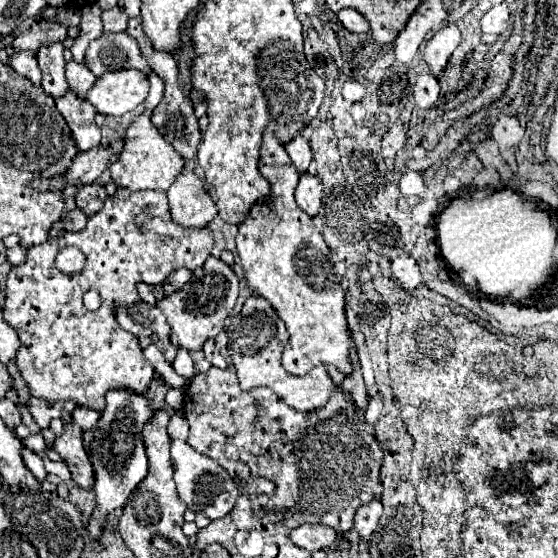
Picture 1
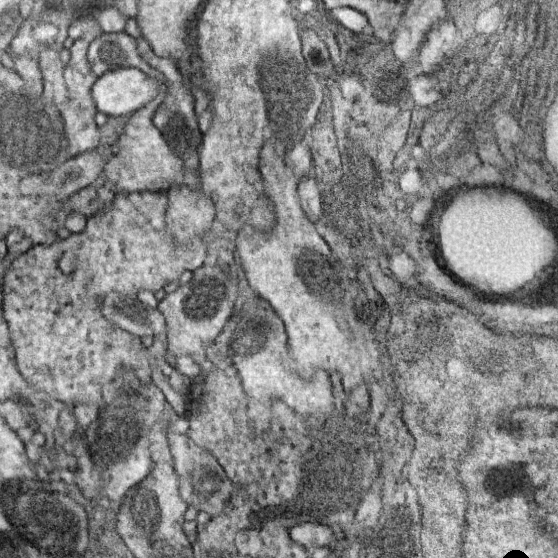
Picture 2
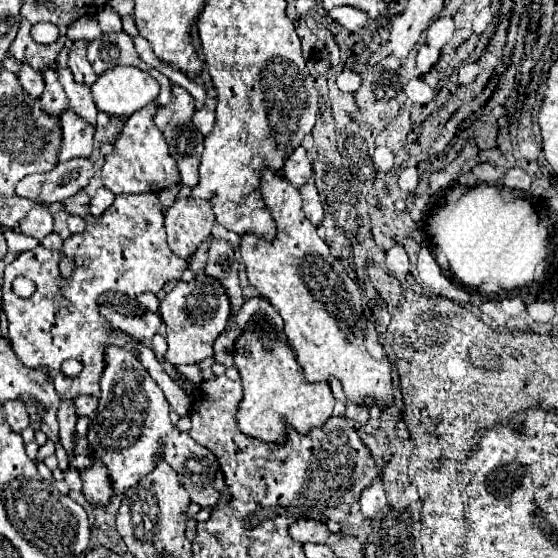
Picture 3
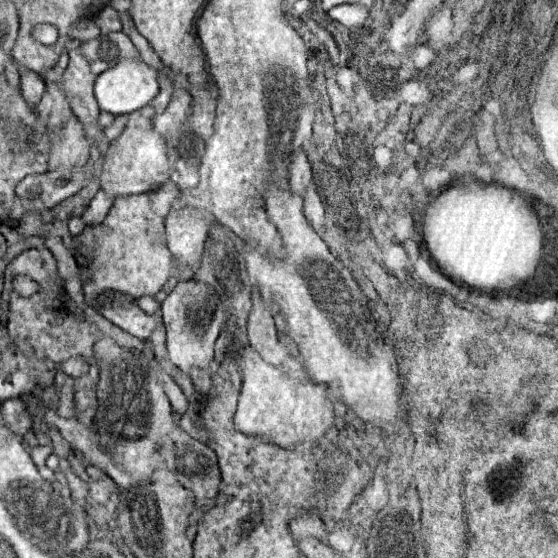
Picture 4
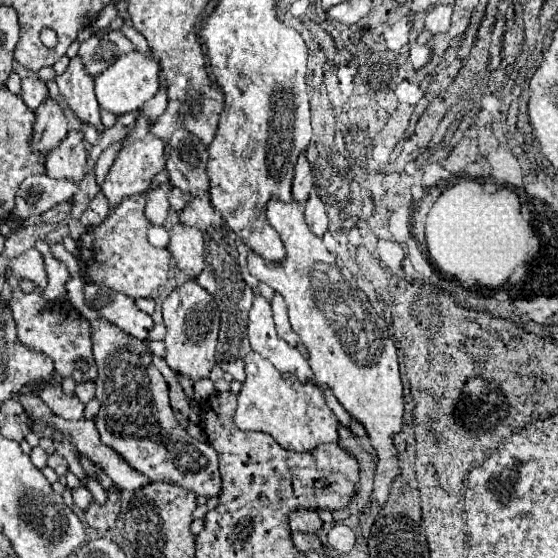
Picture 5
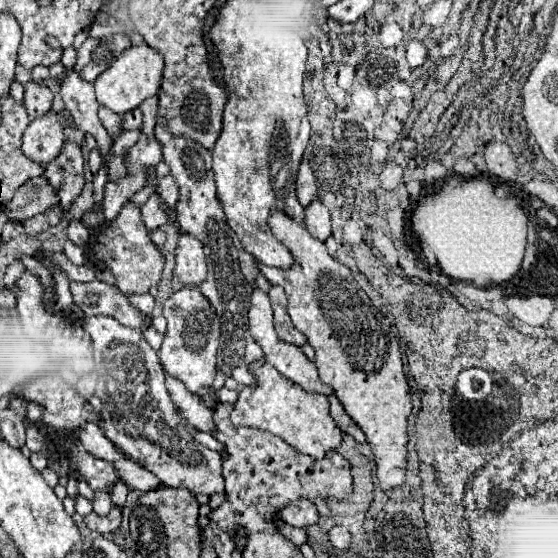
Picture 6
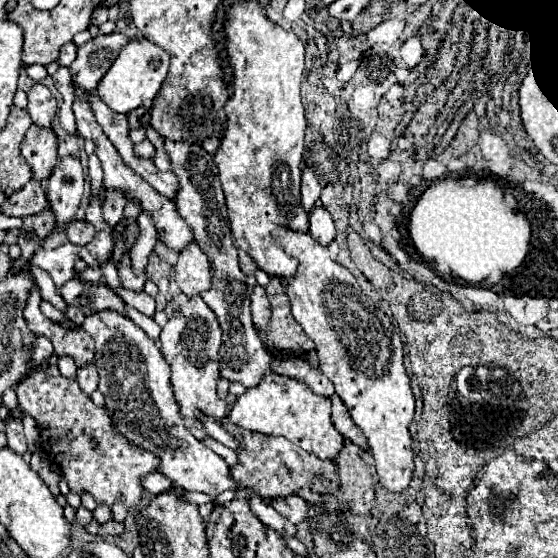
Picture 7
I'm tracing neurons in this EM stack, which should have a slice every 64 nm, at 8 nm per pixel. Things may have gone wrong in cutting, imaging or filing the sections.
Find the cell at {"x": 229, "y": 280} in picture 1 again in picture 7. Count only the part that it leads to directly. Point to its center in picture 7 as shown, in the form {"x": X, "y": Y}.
{"x": 190, "y": 342}

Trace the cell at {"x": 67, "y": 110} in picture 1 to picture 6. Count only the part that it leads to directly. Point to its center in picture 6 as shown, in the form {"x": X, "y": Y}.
{"x": 65, "y": 174}

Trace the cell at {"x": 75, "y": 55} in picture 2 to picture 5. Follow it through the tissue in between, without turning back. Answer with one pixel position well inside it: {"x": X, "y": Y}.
{"x": 76, "y": 85}

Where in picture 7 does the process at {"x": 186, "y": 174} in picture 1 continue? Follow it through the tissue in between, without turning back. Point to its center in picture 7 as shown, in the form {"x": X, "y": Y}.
{"x": 192, "y": 270}

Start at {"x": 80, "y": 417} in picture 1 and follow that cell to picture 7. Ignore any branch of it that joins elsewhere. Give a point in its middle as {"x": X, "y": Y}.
{"x": 87, "y": 376}

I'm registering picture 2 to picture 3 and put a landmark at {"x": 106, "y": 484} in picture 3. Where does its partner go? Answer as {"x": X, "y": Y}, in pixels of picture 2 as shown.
{"x": 106, "y": 484}

